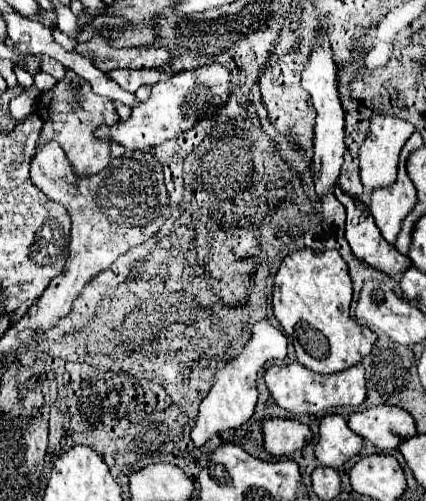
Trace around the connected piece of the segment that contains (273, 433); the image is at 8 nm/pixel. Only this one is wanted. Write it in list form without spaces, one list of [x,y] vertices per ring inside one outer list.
[[[265,418],[261,432],[265,450],[271,456],[283,456],[301,450],[313,436],[307,424],[293,418]]]

